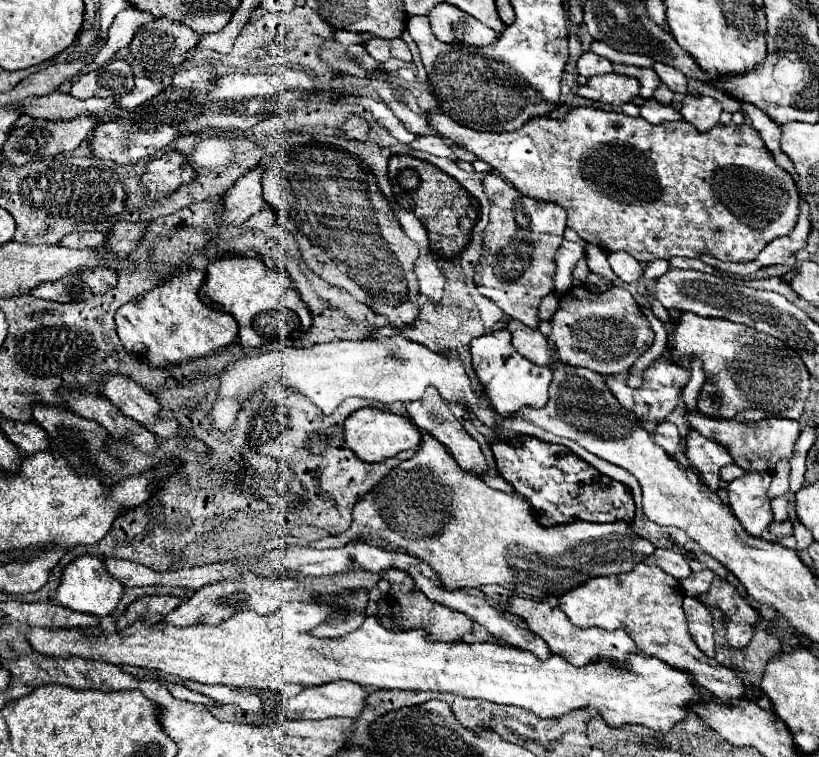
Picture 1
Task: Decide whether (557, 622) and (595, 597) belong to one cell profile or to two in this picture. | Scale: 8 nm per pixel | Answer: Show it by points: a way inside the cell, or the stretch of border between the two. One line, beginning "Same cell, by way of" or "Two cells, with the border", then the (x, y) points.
Two cells, with the border (559, 606), (560, 610), (566, 614), (568, 620), (574, 626), (579, 626), (580, 628), (595, 626), (604, 628), (607, 631), (622, 629), (632, 638)

